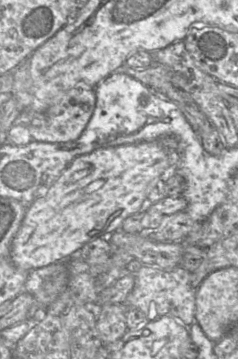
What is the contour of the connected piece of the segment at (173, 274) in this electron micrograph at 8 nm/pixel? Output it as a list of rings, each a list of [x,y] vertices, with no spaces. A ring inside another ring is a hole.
[[[142,266],[134,274],[135,283],[128,294],[124,306],[141,310],[146,320],[155,321],[163,316],[170,316],[183,325],[195,323],[196,289],[191,286],[191,273],[179,266],[164,270],[152,266]]]

